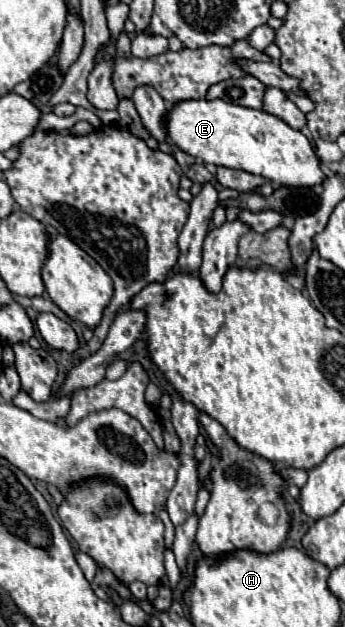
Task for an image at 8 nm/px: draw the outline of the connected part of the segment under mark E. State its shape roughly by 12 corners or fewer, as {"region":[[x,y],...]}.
{"region":[[177,101],[163,127],[203,163],[279,185],[325,179],[307,137],[267,111]]}

